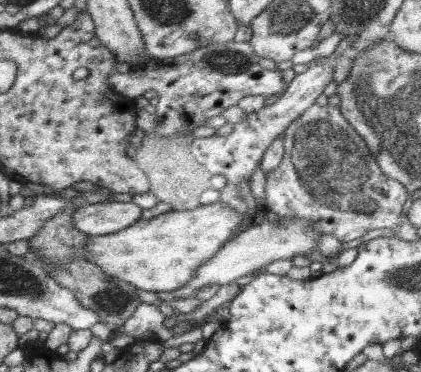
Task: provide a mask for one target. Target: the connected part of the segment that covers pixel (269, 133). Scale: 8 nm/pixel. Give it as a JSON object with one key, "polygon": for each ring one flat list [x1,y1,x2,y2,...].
{"polygon":[[309,66,305,72,296,74,285,90,272,105,265,105,256,113,247,113,245,121,235,125,229,136,209,136,191,140,190,152,206,170,213,175,225,175,227,185,219,192,219,202,237,210,240,214,248,214,247,206,239,199,238,182,245,178,250,180,253,172,261,163,264,153,270,148,272,141,283,134,286,128,301,116,310,106,315,104,318,96,324,93,325,87,331,84,334,68]]}

